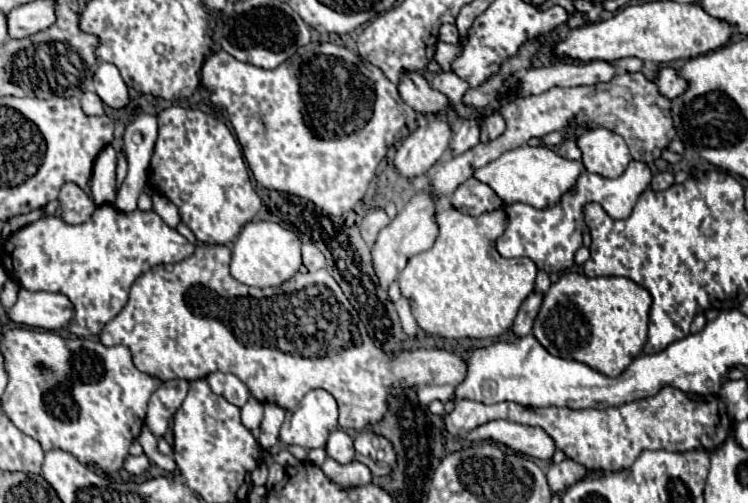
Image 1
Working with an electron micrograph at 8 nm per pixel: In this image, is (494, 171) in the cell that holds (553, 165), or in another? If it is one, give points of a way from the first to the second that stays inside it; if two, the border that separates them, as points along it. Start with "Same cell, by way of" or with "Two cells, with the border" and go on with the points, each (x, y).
Same cell, by way of (523, 169)

